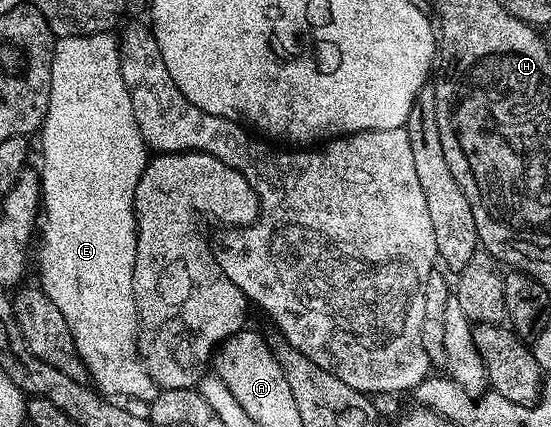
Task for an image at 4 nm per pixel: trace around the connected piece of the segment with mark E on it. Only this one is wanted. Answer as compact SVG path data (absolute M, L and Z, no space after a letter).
M97 32L87 36L59 36L54 41L54 57L52 58L52 86L50 87L50 105L46 120L42 123L42 168L40 179L42 182L42 208L44 209L44 223L40 228L42 249L38 252L38 276L42 291L56 302L60 314L68 322L68 330L72 330L72 338L76 342L76 350L90 371L93 387L107 398L122 398L143 400L149 402L157 398L160 391L157 382L148 374L148 370L138 359L138 307L134 297L134 267L136 266L136 246L138 245L138 217L134 195L136 186L146 168L148 149L142 141L140 126L136 126L136 114L132 110L132 98L128 94L128 86L124 82L124 74L120 74L119 37L110 32Z

